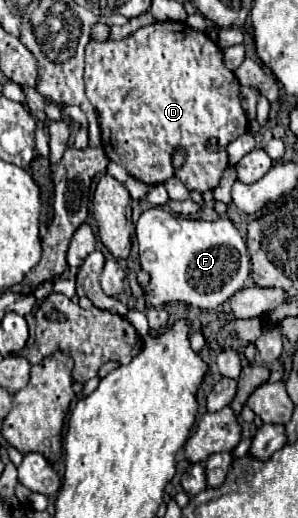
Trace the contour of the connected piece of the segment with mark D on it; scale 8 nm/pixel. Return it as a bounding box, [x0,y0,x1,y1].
[85,22,249,192]

